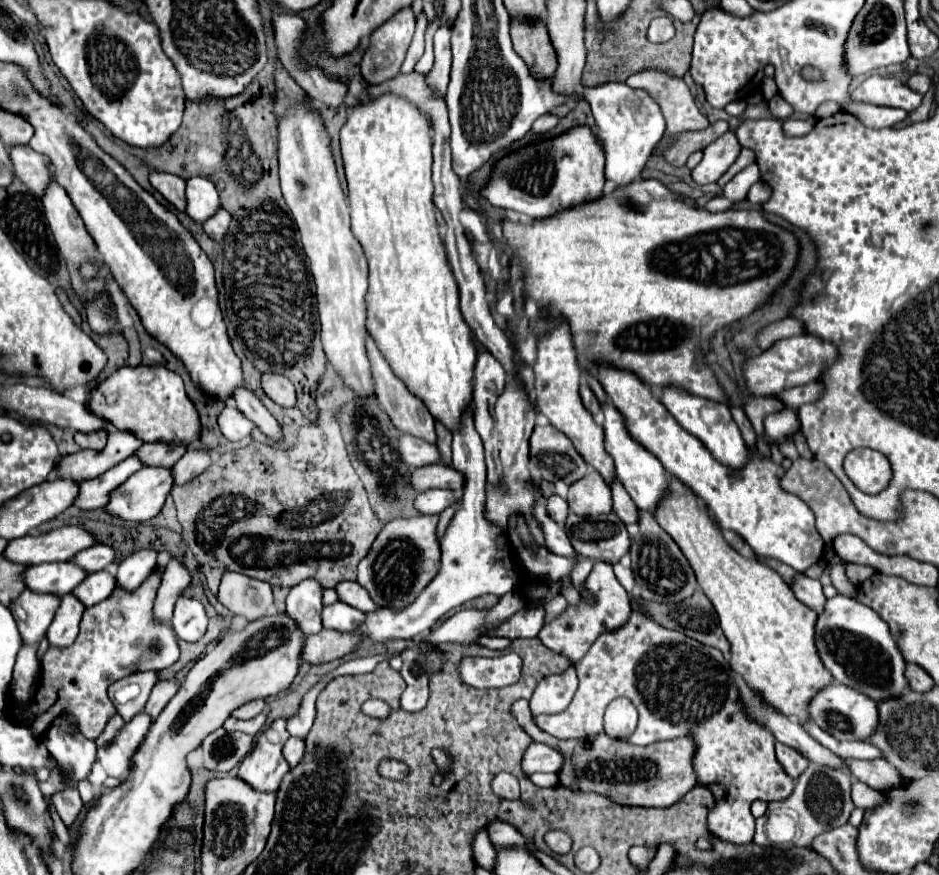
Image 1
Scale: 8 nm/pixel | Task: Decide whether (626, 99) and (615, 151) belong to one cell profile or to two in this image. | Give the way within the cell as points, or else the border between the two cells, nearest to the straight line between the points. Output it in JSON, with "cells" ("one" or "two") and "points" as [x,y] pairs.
{"cells":"one","points":[[625,121]]}

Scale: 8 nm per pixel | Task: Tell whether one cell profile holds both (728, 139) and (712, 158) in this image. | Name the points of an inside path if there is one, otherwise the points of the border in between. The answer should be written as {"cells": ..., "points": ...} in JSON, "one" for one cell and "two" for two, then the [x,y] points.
{"cells":"one","points":[[711,157]]}

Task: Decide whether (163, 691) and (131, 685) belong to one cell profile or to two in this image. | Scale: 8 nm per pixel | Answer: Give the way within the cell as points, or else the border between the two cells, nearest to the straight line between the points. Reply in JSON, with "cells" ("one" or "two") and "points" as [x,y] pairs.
{"cells":"two","points":[[144,711],[150,699],[150,694],[159,679]]}

